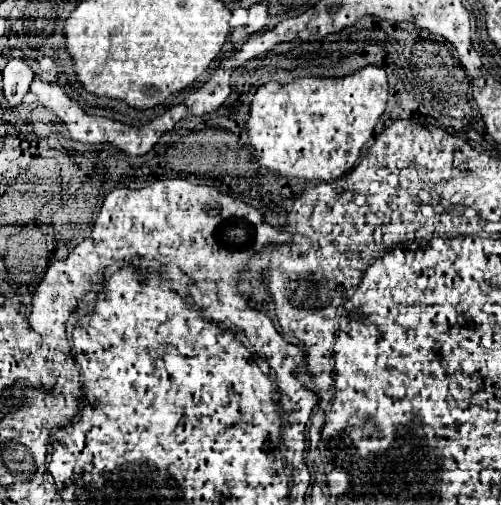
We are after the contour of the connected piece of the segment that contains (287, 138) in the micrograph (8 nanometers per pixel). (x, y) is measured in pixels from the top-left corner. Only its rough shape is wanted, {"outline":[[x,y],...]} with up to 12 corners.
{"outline":[[384,67],[254,93],[260,167],[350,173],[388,103]]}

